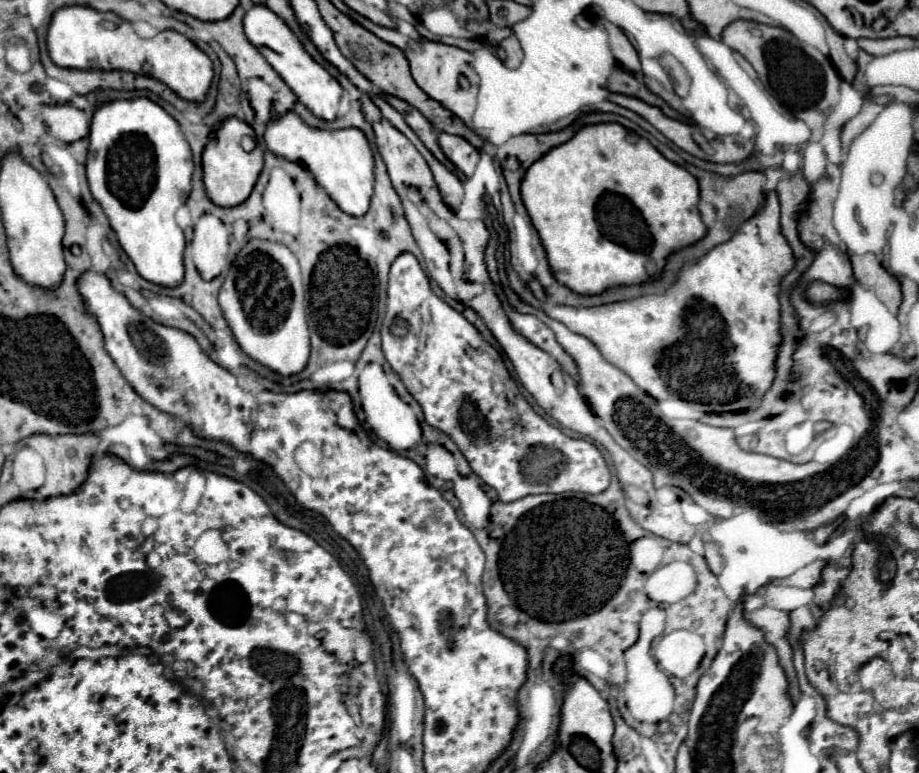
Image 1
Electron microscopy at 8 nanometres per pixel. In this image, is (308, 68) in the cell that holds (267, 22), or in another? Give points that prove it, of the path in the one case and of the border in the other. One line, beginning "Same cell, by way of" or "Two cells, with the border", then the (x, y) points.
Same cell, by way of (291, 44)

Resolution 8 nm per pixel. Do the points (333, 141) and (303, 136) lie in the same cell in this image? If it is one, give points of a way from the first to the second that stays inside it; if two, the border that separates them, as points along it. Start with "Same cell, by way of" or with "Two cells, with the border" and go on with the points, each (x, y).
Same cell, by way of (318, 139)

